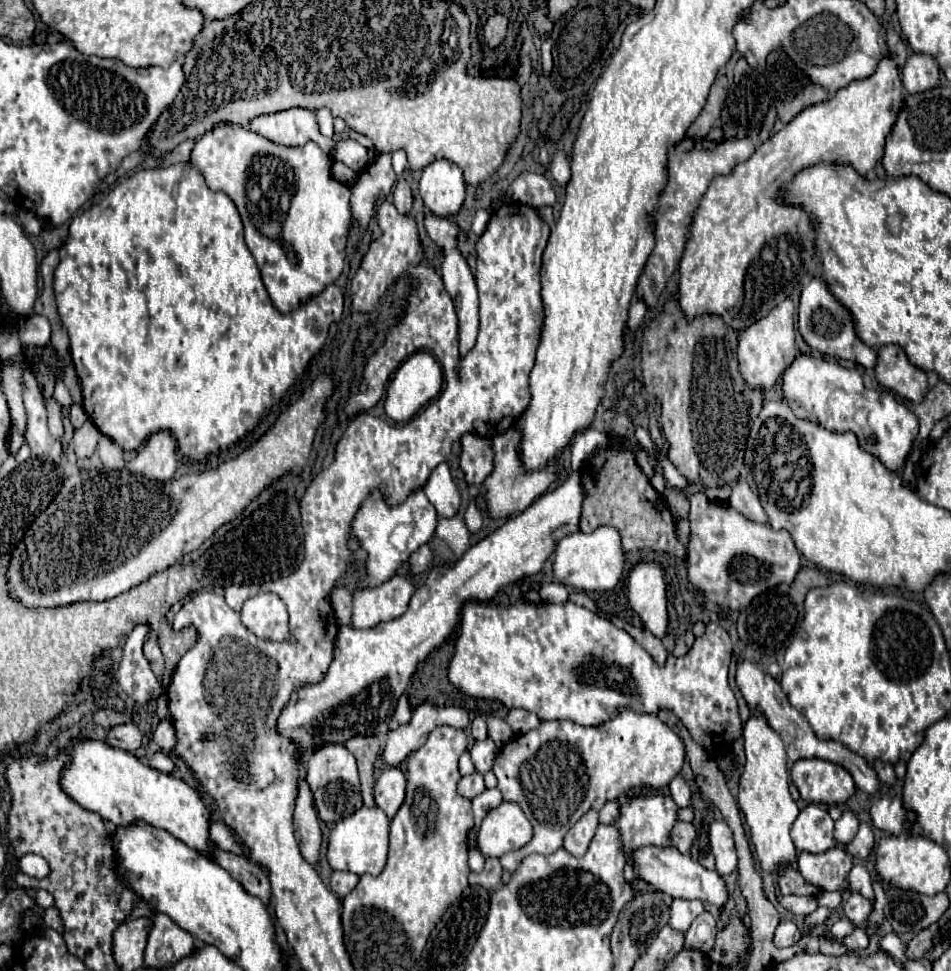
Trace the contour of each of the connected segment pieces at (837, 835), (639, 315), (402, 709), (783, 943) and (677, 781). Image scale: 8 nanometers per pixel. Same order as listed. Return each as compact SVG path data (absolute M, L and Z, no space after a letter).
M846 811L836 823L834 823L834 839L842 845L846 845L858 831L858 819L852 811Z
M635 301L631 304L628 311L627 327L631 333L643 323L647 307L643 301Z
M407 694L400 696L393 717L398 721L399 724L407 724L410 721L411 709L409 706Z
M782 921L782 923L776 927L774 943L776 943L776 947L790 947L790 945L794 945L800 937L802 937L802 931L800 931L800 927L798 927L794 921Z
M676 775L670 783L670 795L674 795L674 801L678 803L678 807L688 807L692 793L688 787L688 781L682 775Z

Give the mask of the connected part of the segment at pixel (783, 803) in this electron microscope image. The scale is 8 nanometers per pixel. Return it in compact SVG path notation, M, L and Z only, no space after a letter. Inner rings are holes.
M760 711L750 717L750 721L744 725L742 735L746 747L746 765L740 775L738 805L750 827L750 839L754 843L754 853L760 861L762 871L774 873L780 867L792 865L796 861L796 849L790 837L790 829L798 817L798 805L788 791L786 751L782 739L768 727Z

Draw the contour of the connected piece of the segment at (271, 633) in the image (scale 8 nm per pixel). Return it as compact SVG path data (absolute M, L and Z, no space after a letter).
M264 593L248 599L240 611L242 623L258 639L288 641L288 611L282 599L274 593Z

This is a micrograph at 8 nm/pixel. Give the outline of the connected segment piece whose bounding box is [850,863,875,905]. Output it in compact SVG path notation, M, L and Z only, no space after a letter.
M856 863L850 871L850 891L862 891L862 895L866 895L872 905L875 902L875 895L872 893L872 885L870 885L870 873L860 863Z

